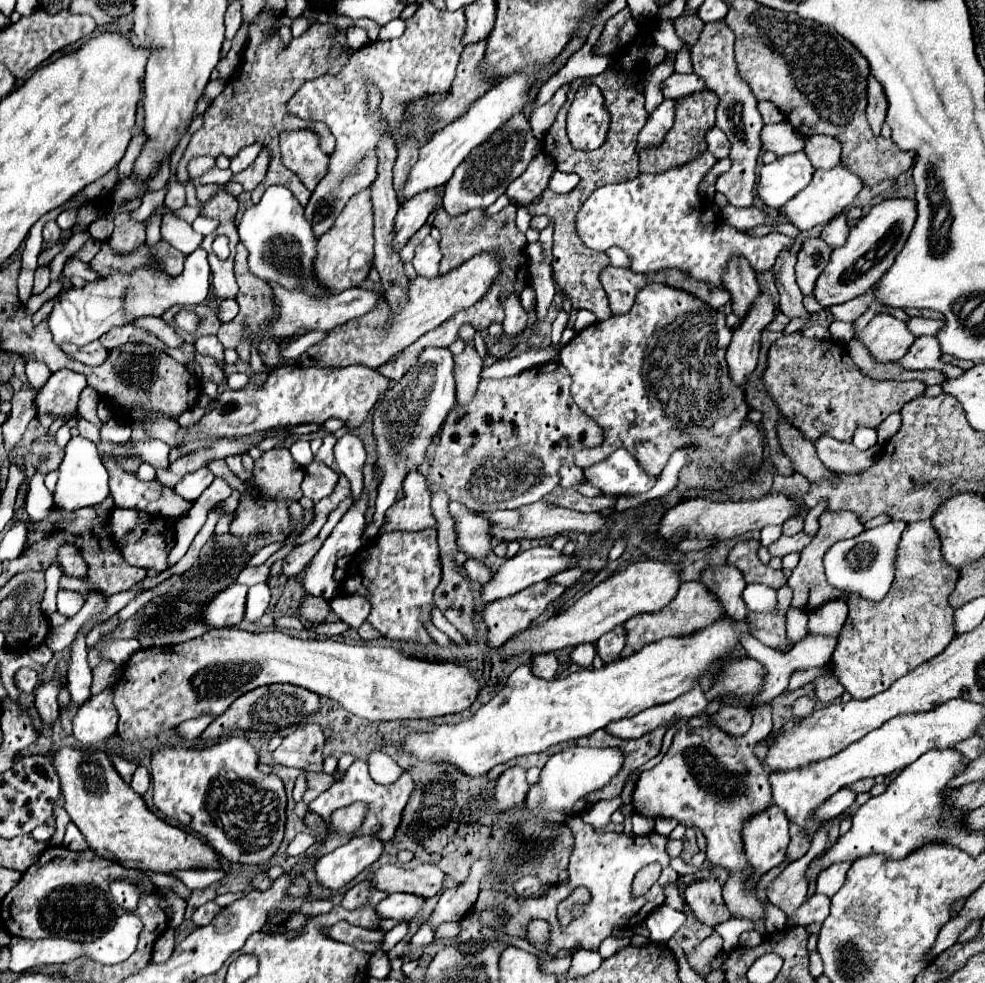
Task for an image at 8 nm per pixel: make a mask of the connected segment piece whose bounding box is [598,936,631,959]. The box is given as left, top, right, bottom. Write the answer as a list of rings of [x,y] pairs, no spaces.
[[[610,936],[599,946],[598,952],[603,959],[612,956],[616,951],[628,946],[631,943],[629,938],[616,938]]]

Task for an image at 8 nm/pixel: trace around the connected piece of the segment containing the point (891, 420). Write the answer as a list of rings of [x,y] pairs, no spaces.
[[[893,413],[888,416],[878,427],[878,439],[877,443],[881,446],[888,443],[888,441],[897,433],[901,426],[901,415],[900,413]]]

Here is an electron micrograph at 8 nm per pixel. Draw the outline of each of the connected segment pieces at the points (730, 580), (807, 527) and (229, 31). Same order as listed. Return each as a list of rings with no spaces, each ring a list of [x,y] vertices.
[[[722,565],[718,569],[708,569],[702,579],[708,585],[708,589],[716,593],[728,617],[732,617],[734,621],[746,619],[748,609],[746,603],[742,601],[742,591],[746,587],[746,581],[744,577],[740,577],[738,569]]]
[[[821,501],[817,506],[810,509],[805,517],[803,531],[811,537],[814,537],[819,529],[818,517],[825,511],[826,506],[827,502]]]
[[[240,1],[232,3],[226,11],[226,39],[234,39],[236,31],[242,25],[242,15],[240,15]]]

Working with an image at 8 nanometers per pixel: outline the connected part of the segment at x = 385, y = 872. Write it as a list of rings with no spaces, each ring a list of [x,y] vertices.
[[[382,865],[370,879],[370,885],[386,893],[412,893],[424,899],[434,897],[442,889],[444,873],[436,865],[416,865],[404,869],[400,865]]]

